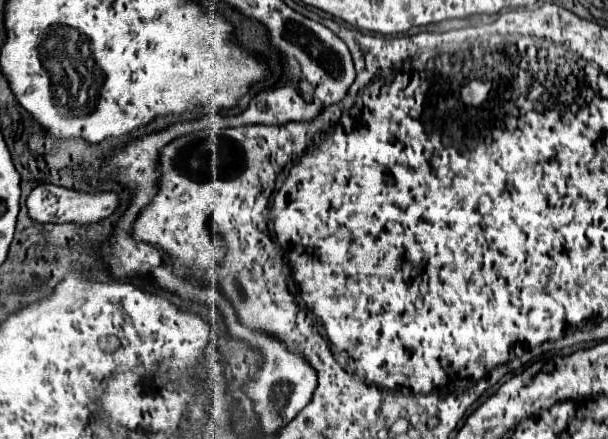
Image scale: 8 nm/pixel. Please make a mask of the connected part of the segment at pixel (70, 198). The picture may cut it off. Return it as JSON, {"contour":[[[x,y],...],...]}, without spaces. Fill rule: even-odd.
{"contour":[[[38,184],[30,196],[26,198],[26,206],[28,206],[28,216],[36,222],[78,222],[78,224],[90,224],[90,222],[98,222],[100,218],[106,218],[114,212],[114,208],[118,206],[118,196],[114,192],[76,192],[76,190],[68,190],[62,186],[54,186],[54,184]]]}

